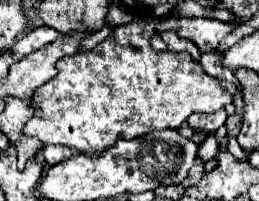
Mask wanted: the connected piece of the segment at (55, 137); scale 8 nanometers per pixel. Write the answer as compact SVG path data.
M137 17L127 25L119 25L115 33L111 33L91 51L77 53L73 57L61 57L57 61L59 73L33 93L37 111L25 123L23 133L41 139L45 145L55 143L67 145L77 153L95 153L107 149L117 139L135 139L149 133L151 129L181 127L191 113L215 113L225 105L233 105L237 93L233 83L207 75L199 61L185 51L155 51L151 47L151 37L156 32L154 26L153 17Z

